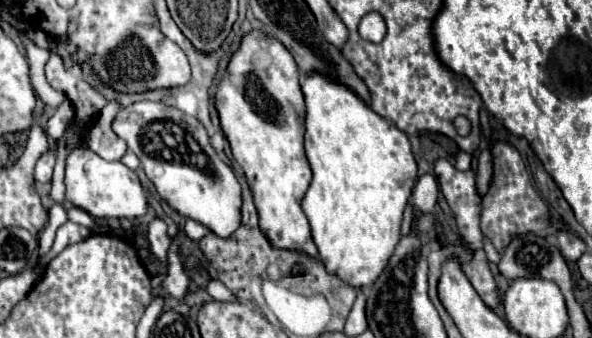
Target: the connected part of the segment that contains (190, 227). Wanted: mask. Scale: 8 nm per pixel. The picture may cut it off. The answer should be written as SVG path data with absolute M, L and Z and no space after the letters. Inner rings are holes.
M187 219L187 223L185 223L185 235L187 235L187 237L191 237L193 241L199 241L205 233L207 233L207 231L205 231L205 227L203 227L201 223L197 223L197 221L193 221L193 219Z

